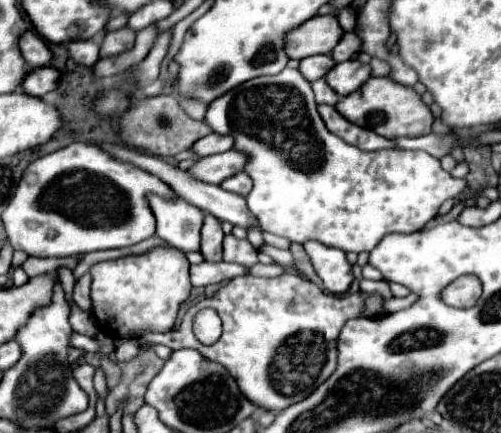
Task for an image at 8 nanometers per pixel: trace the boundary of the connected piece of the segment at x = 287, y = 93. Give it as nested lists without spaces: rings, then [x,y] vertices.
[[[286,67],[278,75],[250,79],[226,93],[226,97],[218,97],[206,111],[206,123],[214,133],[234,137],[234,151],[248,155],[244,173],[252,179],[254,187],[246,203],[260,227],[294,243],[316,239],[342,251],[372,251],[386,233],[420,231],[436,217],[444,201],[460,199],[468,189],[466,179],[454,179],[440,167],[440,161],[426,151],[382,149],[380,153],[366,153],[346,145],[338,135],[328,131],[318,113],[312,87],[298,69]]]

